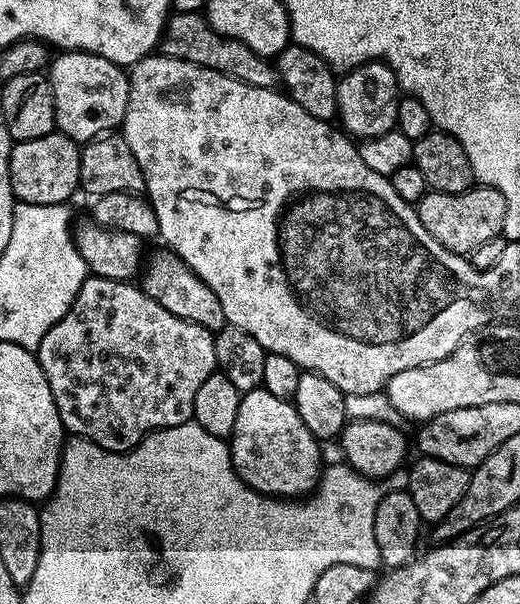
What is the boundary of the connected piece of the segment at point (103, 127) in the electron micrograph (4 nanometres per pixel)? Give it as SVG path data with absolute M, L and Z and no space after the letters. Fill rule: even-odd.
M61 51L48 62L47 80L53 96L53 124L56 132L66 133L78 143L88 143L106 131L113 131L125 119L129 98L129 75L122 66L111 63L100 52Z

